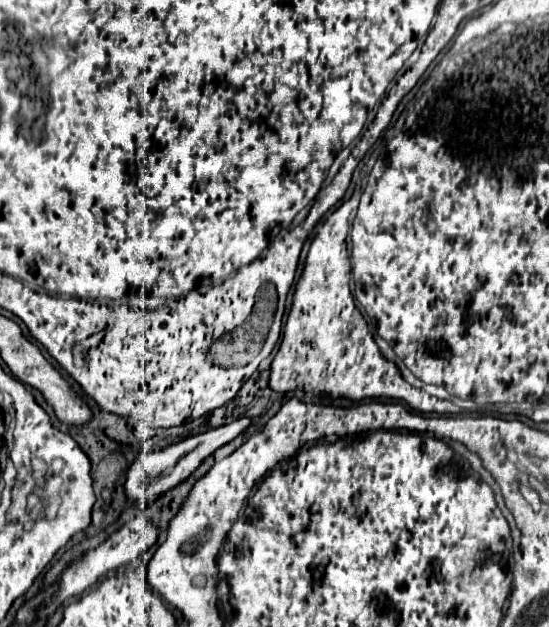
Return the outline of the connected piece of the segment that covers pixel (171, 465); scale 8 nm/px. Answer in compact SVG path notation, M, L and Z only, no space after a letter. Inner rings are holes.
M240 417L228 425L222 425L222 427L216 427L216 429L210 429L206 433L200 433L200 435L192 435L176 445L170 445L168 449L164 451L154 451L154 453L148 453L148 455L140 455L132 467L128 469L128 479L126 479L126 495L128 499L134 499L136 503L148 503L148 501L154 501L156 497L160 497L162 493L166 493L168 489L176 487L180 481L184 481L200 463L202 459L206 459L210 453L214 453L218 447L226 445L228 441L232 441L236 435L240 435L246 427L250 427L252 419L248 417Z

